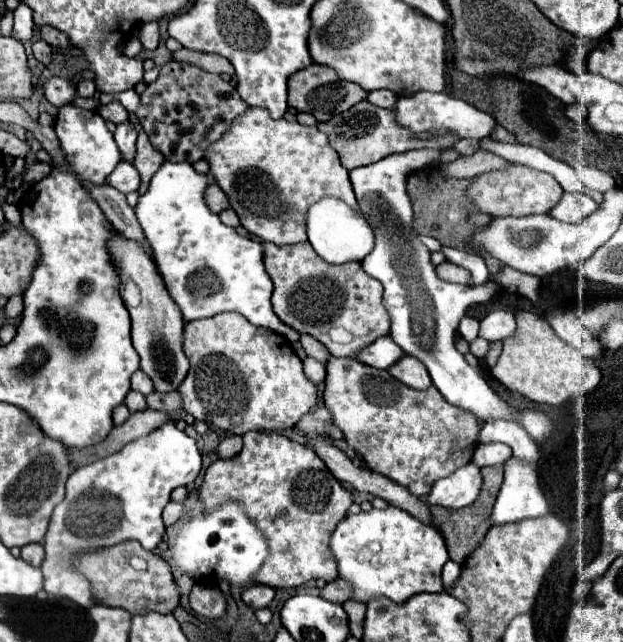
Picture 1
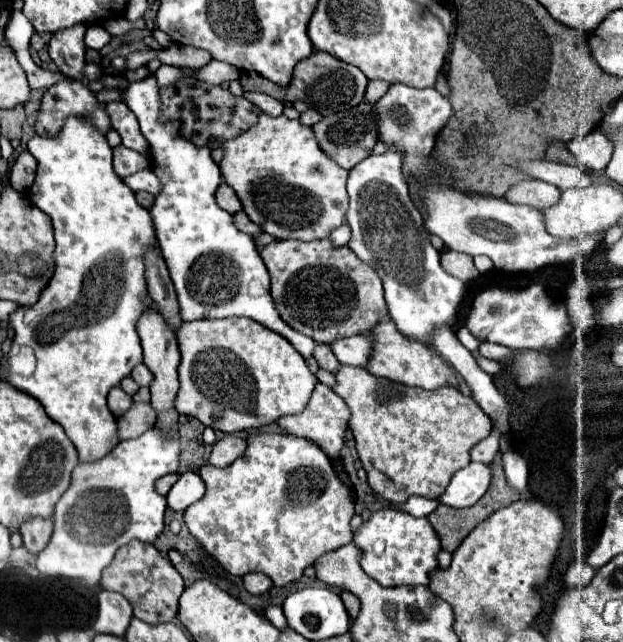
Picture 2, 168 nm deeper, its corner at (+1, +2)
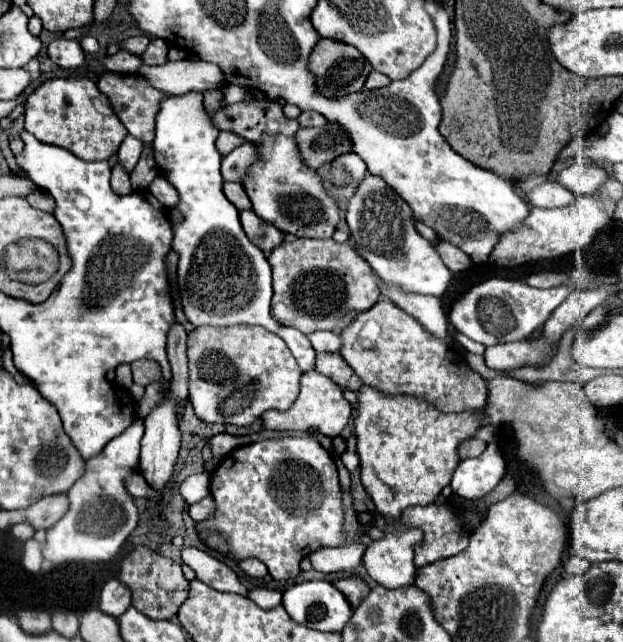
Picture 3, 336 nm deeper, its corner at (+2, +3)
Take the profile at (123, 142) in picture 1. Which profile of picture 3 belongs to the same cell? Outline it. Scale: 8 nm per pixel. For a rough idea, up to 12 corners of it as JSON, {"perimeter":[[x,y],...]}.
{"perimeter":[[120,164],[112,170],[110,186],[116,194],[132,192],[130,176]]}

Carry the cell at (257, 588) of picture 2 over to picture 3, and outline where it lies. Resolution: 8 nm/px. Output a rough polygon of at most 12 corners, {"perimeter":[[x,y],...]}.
{"perimeter":[[256,558],[240,560],[238,566],[254,576],[264,578],[266,566]]}

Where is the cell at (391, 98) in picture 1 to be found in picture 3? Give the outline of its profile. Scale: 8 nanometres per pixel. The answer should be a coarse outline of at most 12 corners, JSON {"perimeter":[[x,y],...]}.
{"perimeter":[[372,72],[366,80],[366,88],[382,88],[392,80],[386,74]]}

